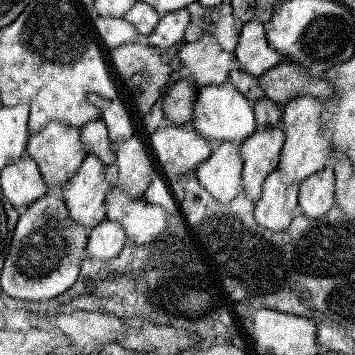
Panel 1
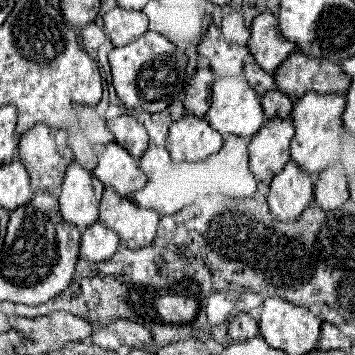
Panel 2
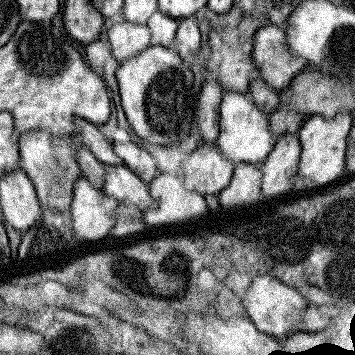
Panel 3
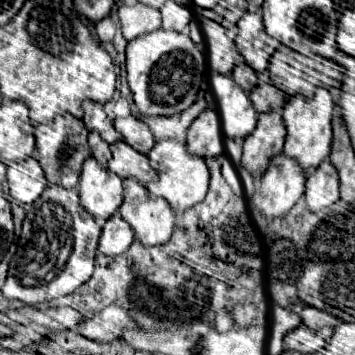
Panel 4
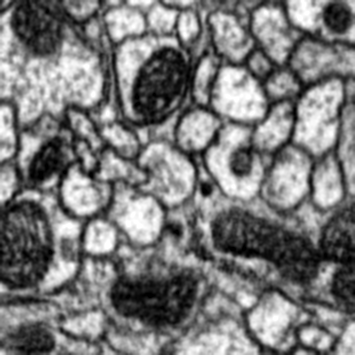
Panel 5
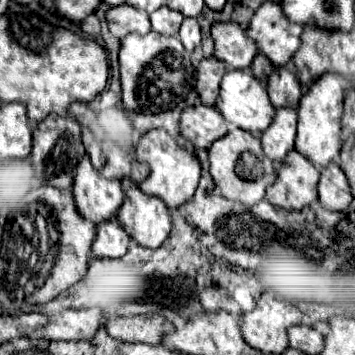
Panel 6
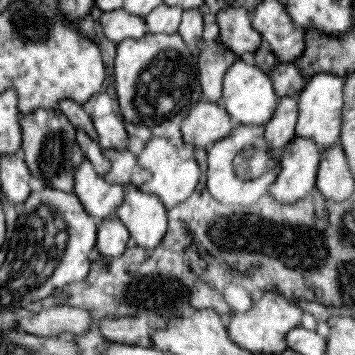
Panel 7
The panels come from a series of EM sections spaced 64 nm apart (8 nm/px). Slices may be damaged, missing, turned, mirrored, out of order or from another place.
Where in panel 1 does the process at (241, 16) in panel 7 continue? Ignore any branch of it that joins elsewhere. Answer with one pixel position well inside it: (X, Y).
(206, 59)

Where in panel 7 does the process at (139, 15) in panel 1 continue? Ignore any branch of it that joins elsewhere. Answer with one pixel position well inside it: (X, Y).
(162, 18)

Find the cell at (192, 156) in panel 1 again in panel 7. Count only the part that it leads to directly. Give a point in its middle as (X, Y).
(206, 124)

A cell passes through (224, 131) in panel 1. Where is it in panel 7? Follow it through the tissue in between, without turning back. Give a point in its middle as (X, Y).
(249, 96)

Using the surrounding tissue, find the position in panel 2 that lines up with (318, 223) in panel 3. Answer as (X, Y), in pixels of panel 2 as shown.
(322, 239)

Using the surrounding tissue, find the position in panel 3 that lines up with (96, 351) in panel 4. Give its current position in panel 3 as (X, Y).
(78, 322)

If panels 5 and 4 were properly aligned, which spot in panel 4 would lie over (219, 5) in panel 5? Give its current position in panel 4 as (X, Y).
(207, 13)

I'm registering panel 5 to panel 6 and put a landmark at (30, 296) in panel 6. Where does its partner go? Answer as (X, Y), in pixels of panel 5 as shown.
(29, 283)

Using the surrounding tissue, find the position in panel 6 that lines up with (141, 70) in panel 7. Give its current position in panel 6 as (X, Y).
(145, 64)

